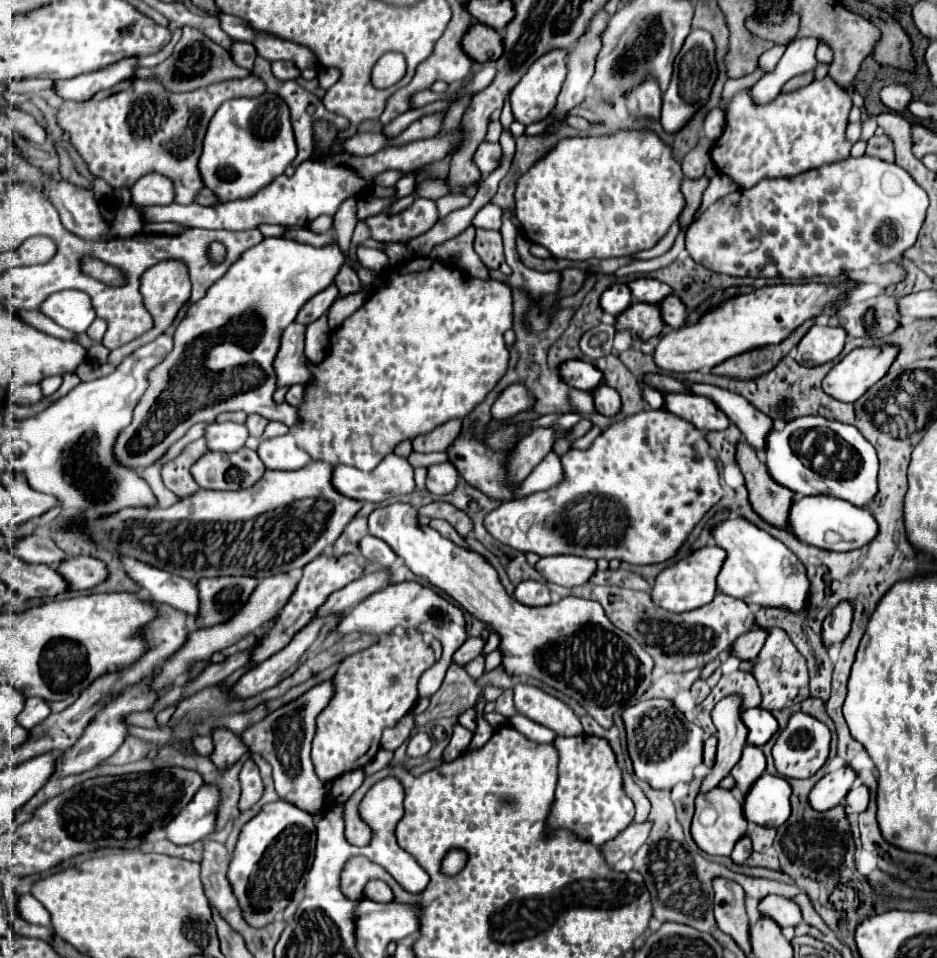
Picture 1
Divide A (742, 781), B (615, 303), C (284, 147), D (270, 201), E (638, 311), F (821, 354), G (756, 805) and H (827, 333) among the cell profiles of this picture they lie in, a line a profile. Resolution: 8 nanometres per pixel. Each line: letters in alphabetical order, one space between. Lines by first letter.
A
B
C
D
E
F H
G

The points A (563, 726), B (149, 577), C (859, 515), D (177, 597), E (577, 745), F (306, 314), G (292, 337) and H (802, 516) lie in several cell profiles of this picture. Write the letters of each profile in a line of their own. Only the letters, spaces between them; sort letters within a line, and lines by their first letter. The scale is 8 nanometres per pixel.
A
B D
C H
E
F
G

